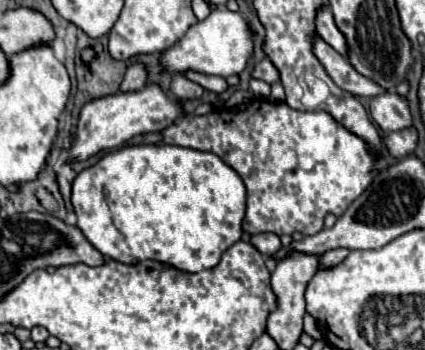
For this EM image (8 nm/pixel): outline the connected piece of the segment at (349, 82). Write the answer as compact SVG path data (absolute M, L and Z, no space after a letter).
M319 35L313 37L313 55L319 59L319 63L323 65L327 75L335 81L335 85L341 87L343 91L349 91L351 95L365 95L365 97L383 93L383 89L377 83L359 75L347 63L347 59L343 55L339 55L331 45L323 43L323 39L319 39Z

